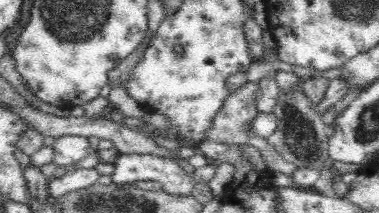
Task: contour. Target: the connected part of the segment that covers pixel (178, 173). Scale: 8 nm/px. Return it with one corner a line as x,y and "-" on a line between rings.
120,153
113,165
114,171
111,177
117,185
132,184
132,182
148,185
155,181
161,184
162,191
174,196
190,194
194,188
193,177
188,175
185,169
176,167
168,158
146,156
141,153

